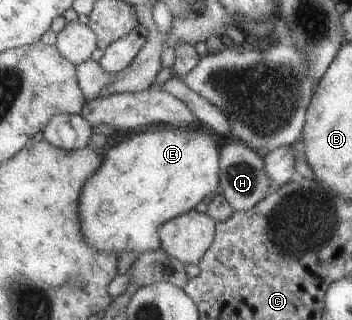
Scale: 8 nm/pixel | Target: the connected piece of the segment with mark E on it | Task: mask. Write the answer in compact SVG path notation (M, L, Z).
M160 127L135 134L105 152L99 171L90 175L80 195L79 217L84 240L97 251L120 255L122 252L152 252L162 249L161 226L196 209L216 188L218 180L218 148L204 128Z

